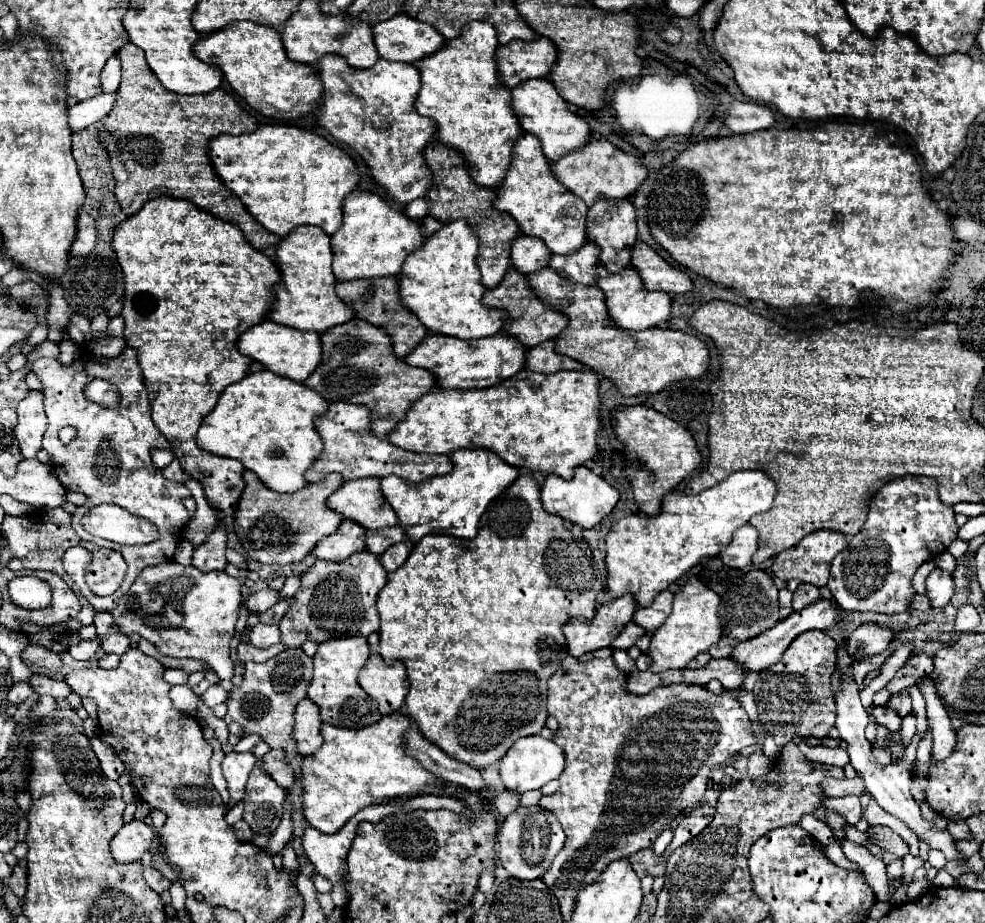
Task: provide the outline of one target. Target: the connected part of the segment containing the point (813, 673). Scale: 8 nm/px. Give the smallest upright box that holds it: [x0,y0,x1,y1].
[743,631,835,747]

